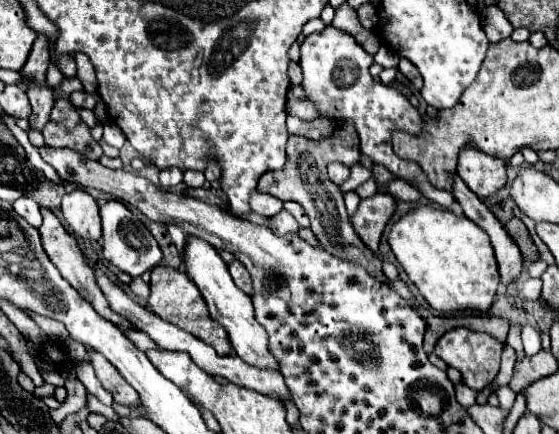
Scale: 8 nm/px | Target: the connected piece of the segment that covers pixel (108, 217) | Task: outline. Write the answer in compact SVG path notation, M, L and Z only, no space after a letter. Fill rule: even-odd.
M107 200L99 206L101 220L103 220L103 256L115 264L121 272L127 272L129 276L141 276L143 272L155 268L159 260L163 258L161 248L157 246L157 240L151 236L151 232L143 226L141 220L133 216L133 212L119 200Z

